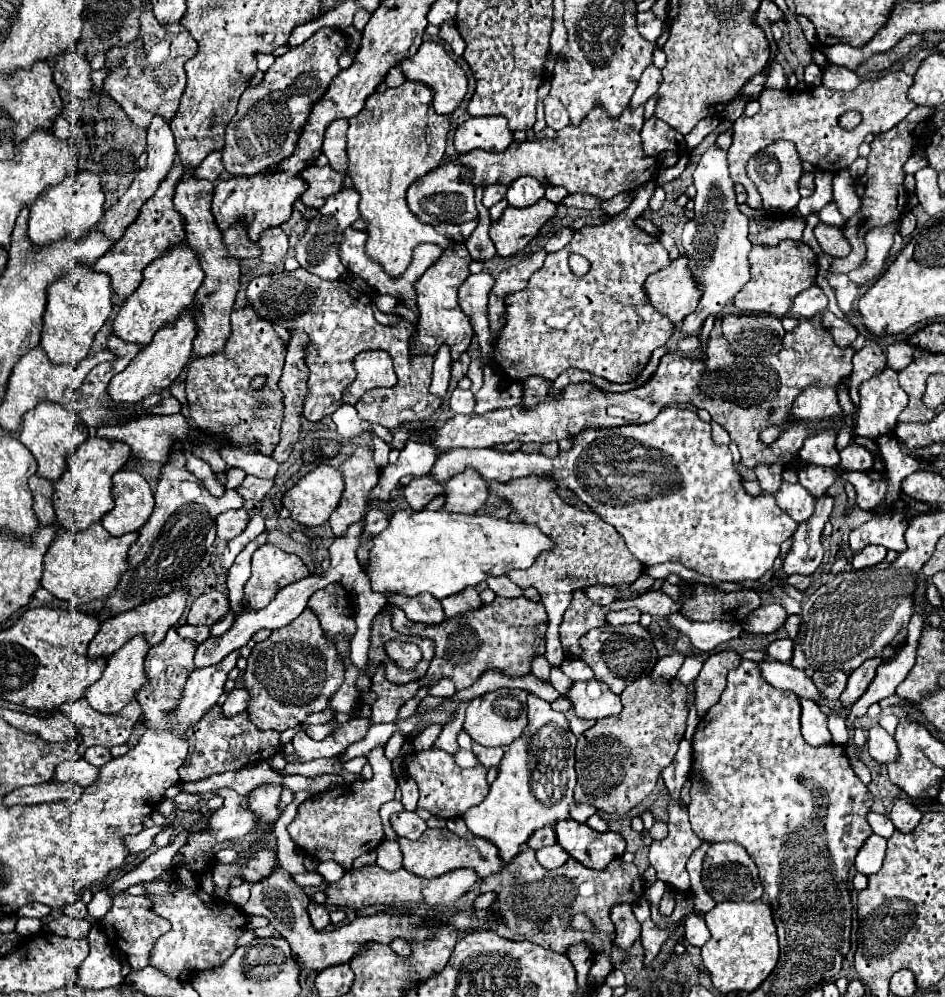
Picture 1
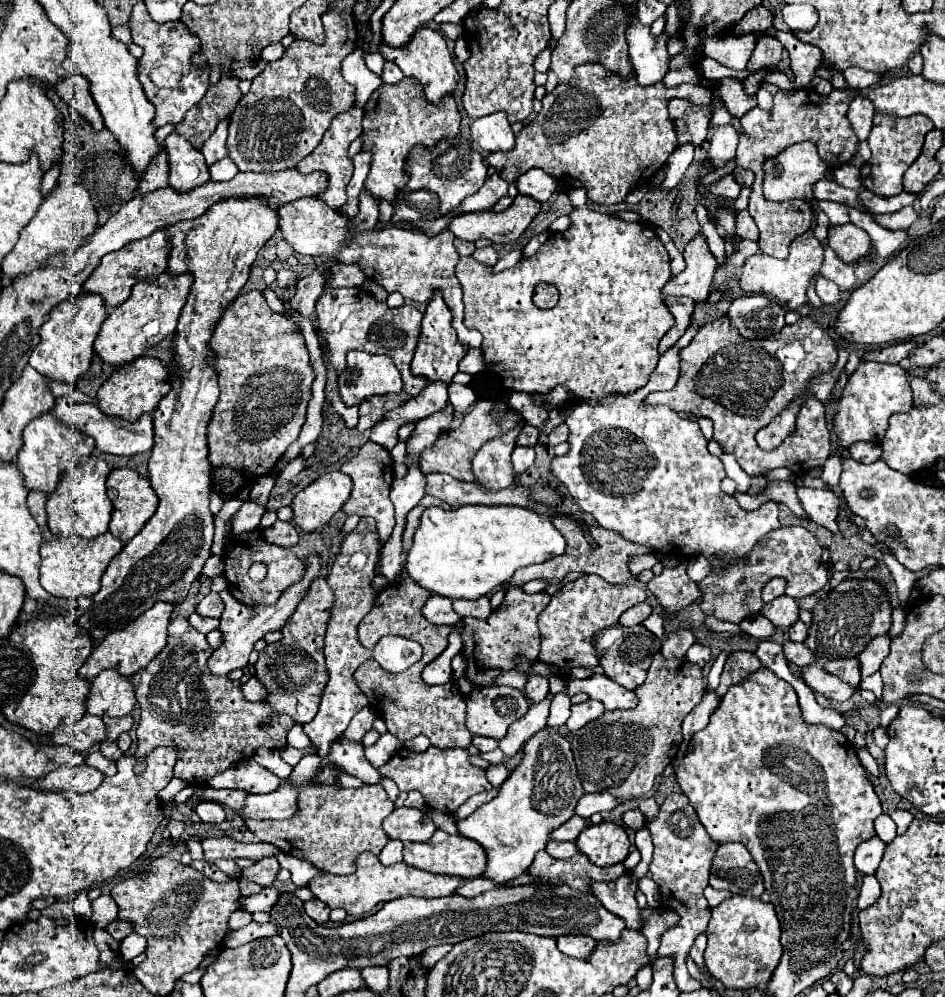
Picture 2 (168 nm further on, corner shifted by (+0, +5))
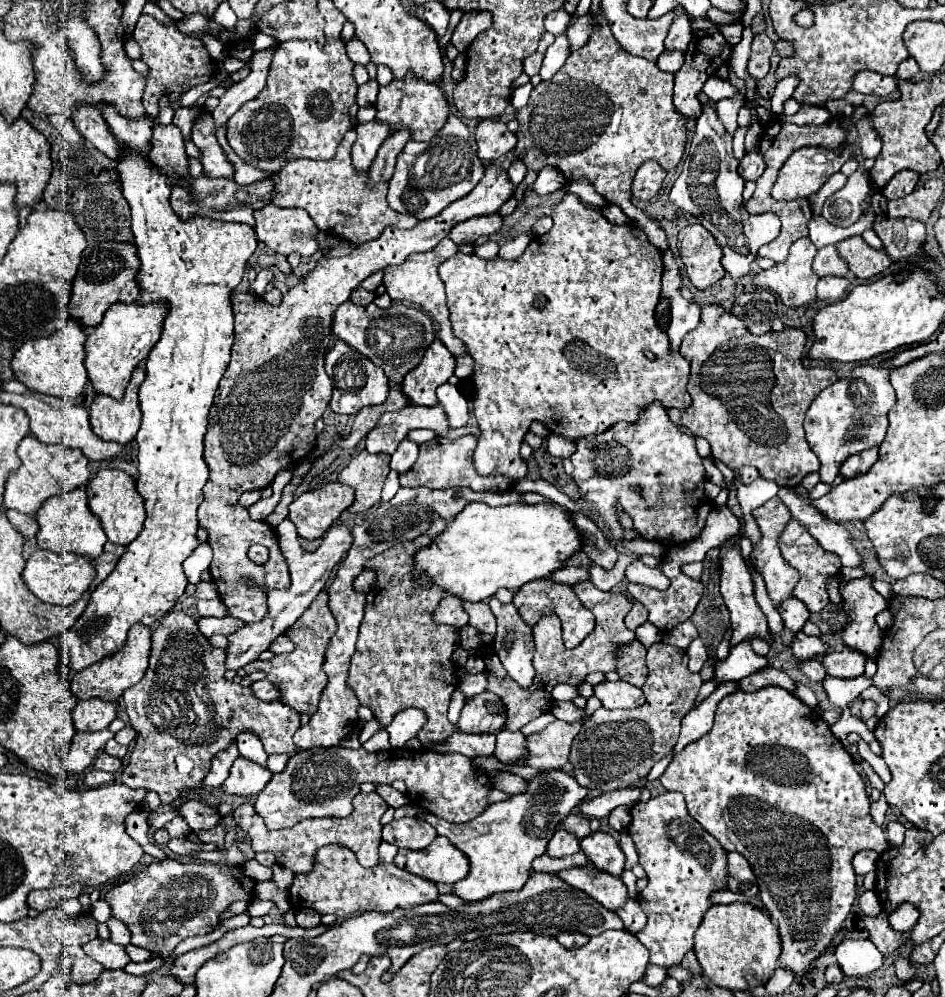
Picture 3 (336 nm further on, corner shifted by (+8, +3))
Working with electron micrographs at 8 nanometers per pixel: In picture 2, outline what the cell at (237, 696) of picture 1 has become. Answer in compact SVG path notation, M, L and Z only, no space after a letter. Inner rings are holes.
M251 676L251 680L247 684L243 684L243 694L247 700L251 702L259 702L259 700L267 700L267 688L255 678Z

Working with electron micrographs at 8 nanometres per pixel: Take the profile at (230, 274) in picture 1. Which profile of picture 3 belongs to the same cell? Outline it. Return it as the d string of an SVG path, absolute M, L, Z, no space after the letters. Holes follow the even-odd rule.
M157 118L153 120L151 136L151 162L165 174L175 176L177 180L189 178L189 156L185 152L185 142L177 126L161 126Z

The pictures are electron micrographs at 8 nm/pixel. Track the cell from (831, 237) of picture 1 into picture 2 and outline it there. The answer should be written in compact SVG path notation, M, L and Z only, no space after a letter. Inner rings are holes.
M853 224L831 226L829 228L829 246L847 264L853 264L871 254L871 240L869 240L867 232Z

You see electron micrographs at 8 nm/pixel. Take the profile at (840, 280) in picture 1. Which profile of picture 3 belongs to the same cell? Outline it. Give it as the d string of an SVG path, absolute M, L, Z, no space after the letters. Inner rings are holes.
M825 246L817 250L817 256L813 260L813 272L817 276L847 276L849 268L845 260L837 254L835 246Z

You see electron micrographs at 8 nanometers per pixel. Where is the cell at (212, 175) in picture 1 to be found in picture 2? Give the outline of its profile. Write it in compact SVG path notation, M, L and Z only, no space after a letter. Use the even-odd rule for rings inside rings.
M229 116L217 124L217 130L201 146L201 152L203 152L205 162L209 166L215 164L215 162L219 162L219 160L223 160L223 158L227 158L227 148L225 148L227 128L229 128Z

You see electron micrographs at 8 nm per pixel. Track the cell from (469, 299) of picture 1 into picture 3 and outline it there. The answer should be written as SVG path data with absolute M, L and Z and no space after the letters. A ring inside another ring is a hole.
M521 234L519 238L505 242L505 244L499 248L499 258L503 258L503 260L519 258L519 256L525 252L529 240L531 240L531 234Z

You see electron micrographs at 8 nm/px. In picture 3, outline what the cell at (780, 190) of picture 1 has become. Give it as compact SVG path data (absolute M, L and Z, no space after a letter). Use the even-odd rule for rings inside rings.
M807 146L795 150L795 152L787 158L787 162L783 162L783 168L779 170L779 176L777 176L775 186L773 186L773 190L771 190L771 196L773 196L775 200L809 198L811 194L815 194L815 192L825 184L825 180L827 180L831 174L839 172L839 168L843 166L845 160L849 160L849 156L851 156L851 152L849 152L847 146L843 146L843 148L839 150L839 154L837 154L837 152L829 152L829 150L825 150L825 148L807 148Z

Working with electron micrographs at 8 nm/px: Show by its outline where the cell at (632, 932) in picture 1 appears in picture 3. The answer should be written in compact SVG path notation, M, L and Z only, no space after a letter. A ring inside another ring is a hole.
M595 866L561 870L557 872L557 876L563 878L563 882L567 882L569 886L583 890L585 894L589 894L593 900L597 900L611 912L617 912L629 898L621 878L611 876L603 870L597 870Z

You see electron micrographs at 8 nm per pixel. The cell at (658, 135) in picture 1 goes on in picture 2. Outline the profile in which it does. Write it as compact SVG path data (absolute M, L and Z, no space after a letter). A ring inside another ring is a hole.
M671 100L669 110L671 110L671 118L677 126L679 144L693 142L695 146L699 146L707 136L711 110L709 108L701 110L689 100Z

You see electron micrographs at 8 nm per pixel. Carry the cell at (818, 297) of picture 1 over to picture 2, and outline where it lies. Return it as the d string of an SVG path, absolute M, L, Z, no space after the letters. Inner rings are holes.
M819 276L817 284L815 284L815 290L817 290L817 296L821 298L823 304L835 304L835 302L839 302L839 298L841 298L839 286L837 286L835 282L823 278L823 276Z

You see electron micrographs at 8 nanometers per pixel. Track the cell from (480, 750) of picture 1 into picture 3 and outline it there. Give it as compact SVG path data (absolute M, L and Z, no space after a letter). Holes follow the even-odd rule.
M455 732L447 738L445 744L439 746L441 752L459 752L469 758L477 756L491 756L495 750L495 734L465 734Z

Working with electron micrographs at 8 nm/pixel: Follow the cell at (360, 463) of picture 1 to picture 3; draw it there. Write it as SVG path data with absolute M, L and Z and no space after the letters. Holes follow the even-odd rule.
M363 450L339 472L339 482L349 484L355 490L349 512L359 514L381 502L381 488L389 470L387 454L369 454Z

